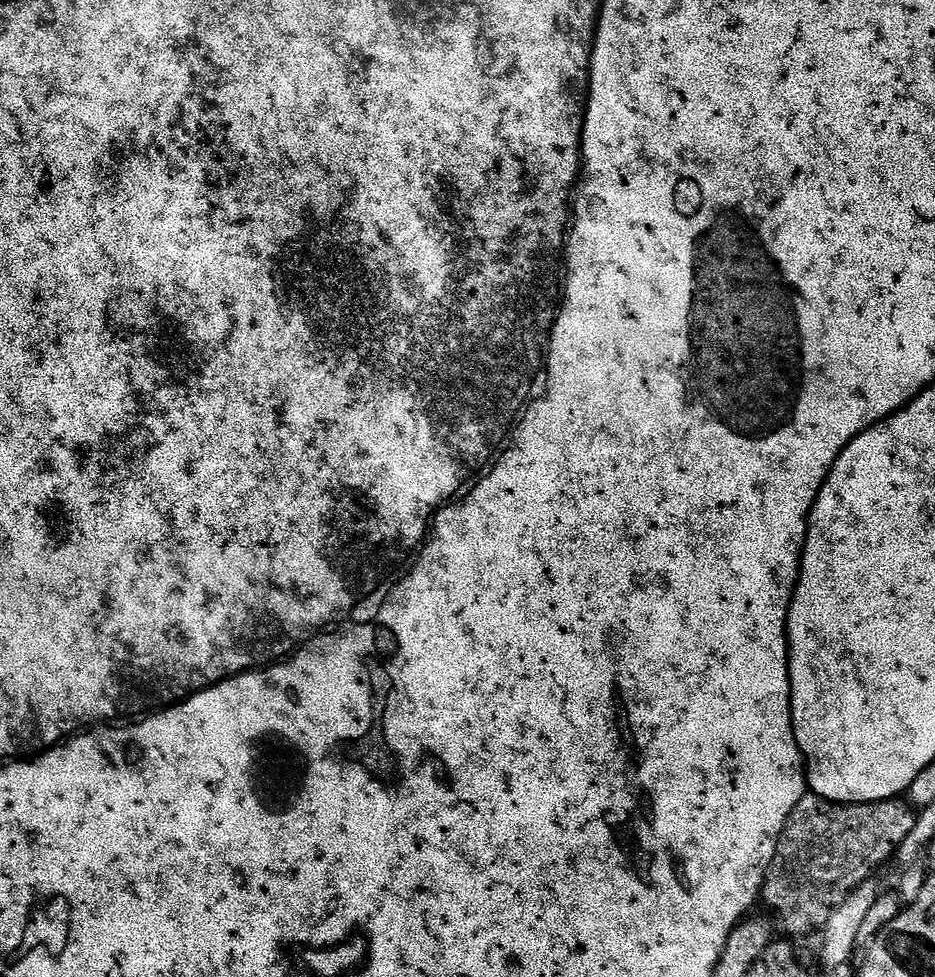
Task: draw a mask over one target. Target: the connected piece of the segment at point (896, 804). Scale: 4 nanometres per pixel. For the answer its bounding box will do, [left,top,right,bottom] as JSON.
[762,794,917,938]

